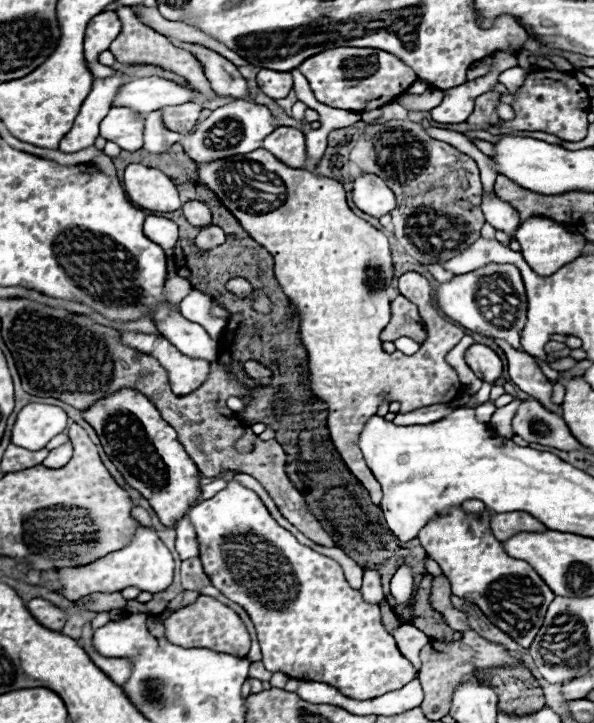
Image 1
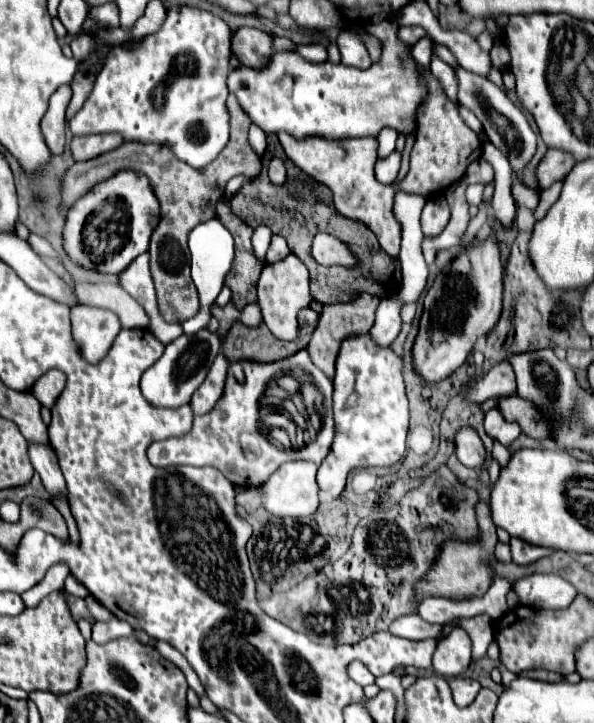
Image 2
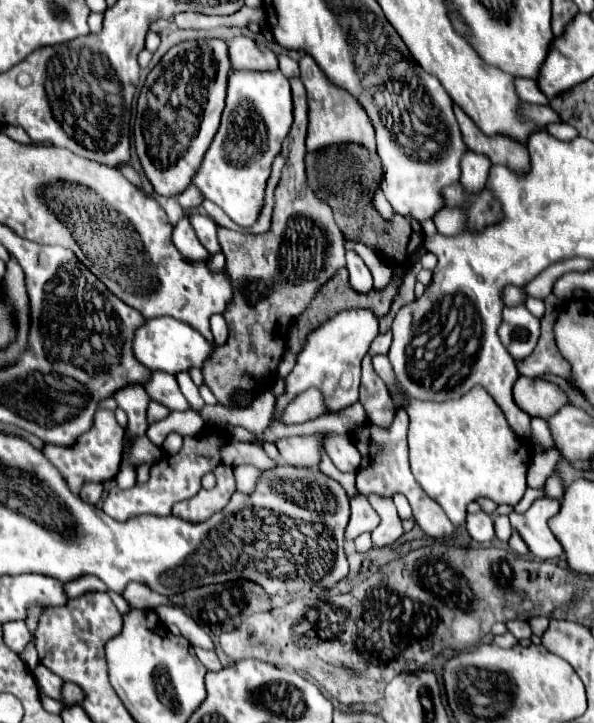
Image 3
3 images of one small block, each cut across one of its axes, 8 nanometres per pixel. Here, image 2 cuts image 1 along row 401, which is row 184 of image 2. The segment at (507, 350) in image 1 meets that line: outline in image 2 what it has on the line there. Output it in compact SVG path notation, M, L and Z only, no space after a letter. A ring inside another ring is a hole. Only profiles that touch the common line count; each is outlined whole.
M550 148L548 154L540 160L538 168L536 168L536 180L538 180L538 186L542 190L550 188L552 182L556 180L562 180L570 168L574 166L574 158L568 154L568 152L562 152L562 150L556 150L556 148Z

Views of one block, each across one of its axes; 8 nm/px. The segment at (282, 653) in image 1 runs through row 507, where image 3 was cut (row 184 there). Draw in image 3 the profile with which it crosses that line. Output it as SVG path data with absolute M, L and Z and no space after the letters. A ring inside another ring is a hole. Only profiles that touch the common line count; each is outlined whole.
M232 70L228 76L226 108L222 112L222 124L214 136L198 174L194 176L194 186L200 188L204 198L216 202L236 224L252 226L264 204L264 186L270 176L270 164L274 156L280 154L284 136L292 126L292 96L290 82L280 70L274 72L240 72Z

